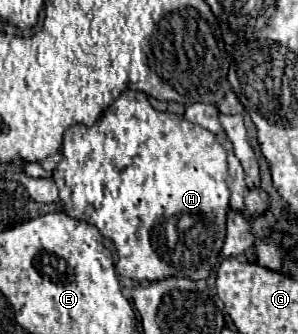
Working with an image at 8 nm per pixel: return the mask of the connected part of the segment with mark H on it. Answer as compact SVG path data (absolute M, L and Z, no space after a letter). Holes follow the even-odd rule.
M129 88L129 90L121 92L121 96L103 112L103 116L93 126L85 126L85 124L71 126L64 134L61 154L63 154L63 158L57 164L57 168L53 170L53 180L59 188L61 206L71 218L85 220L85 222L97 226L101 236L113 240L117 256L119 256L119 260L115 264L119 276L131 278L133 282L155 282L155 280L165 280L165 278L171 278L171 276L191 278L191 280L205 280L211 274L211 270L215 268L215 264L219 260L223 242L225 242L225 216L227 216L227 210L229 210L229 188L227 188L227 182L225 182L225 178L227 178L227 152L219 144L219 140L213 132L201 128L199 124L189 122L181 114L155 110L149 104L145 92ZM73 198L79 204L79 210L71 210L71 200Z

